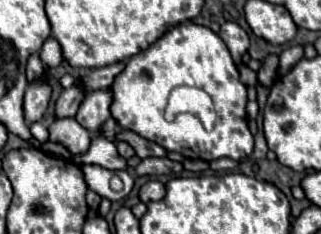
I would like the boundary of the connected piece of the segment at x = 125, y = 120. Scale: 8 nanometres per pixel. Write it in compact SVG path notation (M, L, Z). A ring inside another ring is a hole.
M180 23L172 31L164 33L156 43L148 49L140 51L128 59L126 69L114 79L112 85L114 103L110 107L112 117L118 121L122 129L130 129L142 135L148 141L158 143L166 151L182 153L188 159L204 159L214 161L220 157L230 159L244 159L254 151L254 137L248 131L246 121L246 87L238 79L238 69L230 57L226 43L208 27L194 25L194 23ZM176 87L198 87L204 89L214 105L216 105L216 127L206 131L204 127L190 127L190 115L176 117L174 123L164 119L166 105L156 103L156 93L170 95Z

